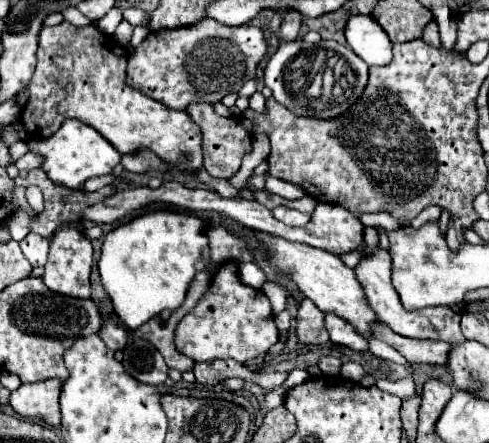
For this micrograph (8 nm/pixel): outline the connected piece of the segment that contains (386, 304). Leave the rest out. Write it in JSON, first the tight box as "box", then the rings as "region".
{"box":[355,247,465,343],"region":[[[377,247],[371,251],[371,255],[363,257],[361,263],[355,269],[355,275],[359,279],[359,283],[365,287],[367,293],[367,301],[373,307],[373,311],[377,313],[377,317],[389,325],[395,333],[403,335],[403,337],[411,337],[411,339],[435,339],[435,341],[449,341],[449,343],[463,343],[465,337],[459,329],[459,321],[461,315],[453,313],[449,307],[433,307],[429,311],[407,311],[401,301],[399,295],[395,291],[395,287],[391,285],[391,255]]]}

